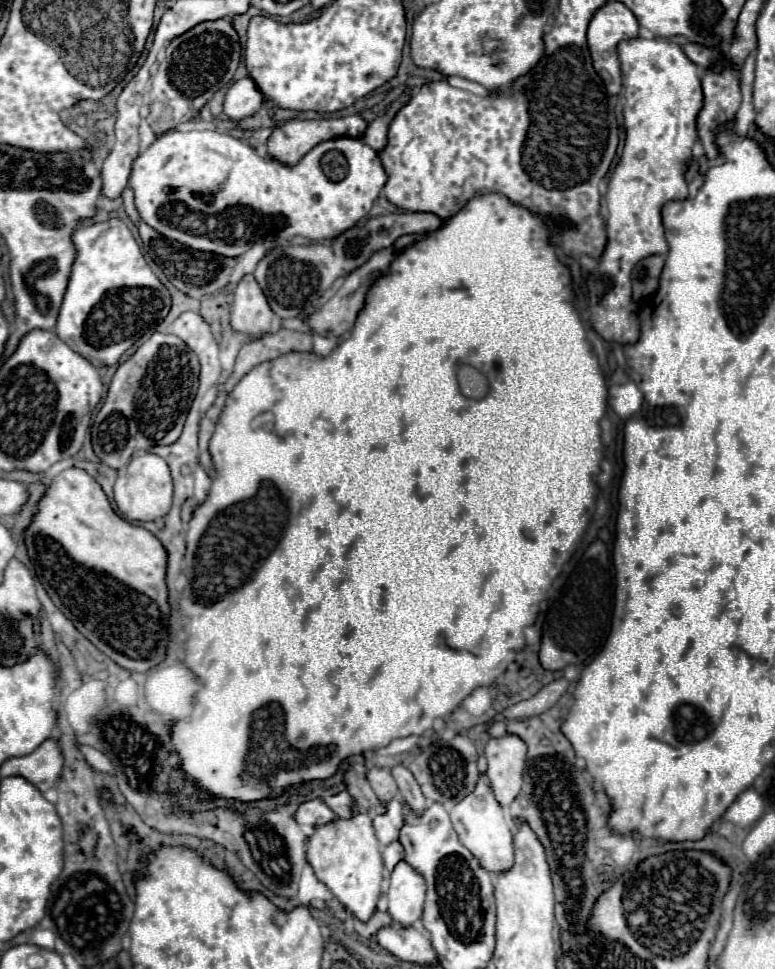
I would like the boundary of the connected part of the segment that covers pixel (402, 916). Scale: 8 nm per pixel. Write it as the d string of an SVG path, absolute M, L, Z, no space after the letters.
M398 863L392 871L388 889L388 913L394 923L406 929L420 921L424 911L424 893L424 879L408 863Z

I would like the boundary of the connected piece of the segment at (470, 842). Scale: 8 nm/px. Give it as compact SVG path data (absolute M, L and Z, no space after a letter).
M480 775L478 787L474 789L474 793L470 793L462 803L452 807L450 819L462 839L462 845L470 849L470 853L478 859L480 867L484 867L488 873L506 873L512 869L514 865L512 823L506 819L504 809L494 799L494 793L490 791L490 783L486 775Z

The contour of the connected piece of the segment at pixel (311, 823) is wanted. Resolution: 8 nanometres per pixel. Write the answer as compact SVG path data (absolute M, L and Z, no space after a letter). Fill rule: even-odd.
M306 801L298 807L296 813L296 821L304 827L318 827L318 825L328 825L336 819L334 811L330 807L326 807L320 801Z

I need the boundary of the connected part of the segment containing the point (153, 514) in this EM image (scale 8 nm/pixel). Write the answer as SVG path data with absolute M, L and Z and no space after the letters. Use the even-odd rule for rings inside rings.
M154 453L134 457L126 467L126 475L114 485L114 501L120 513L130 521L156 521L164 517L172 505L172 477L166 461Z

